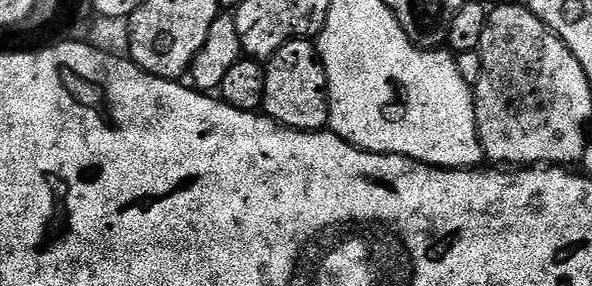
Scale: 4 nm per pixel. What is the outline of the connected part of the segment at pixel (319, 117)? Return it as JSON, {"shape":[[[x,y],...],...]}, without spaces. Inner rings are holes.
{"shape":[[[301,38],[283,44],[267,61],[264,77],[266,94],[263,115],[298,132],[318,132],[328,128],[326,70],[320,61],[317,45],[311,39]]]}

